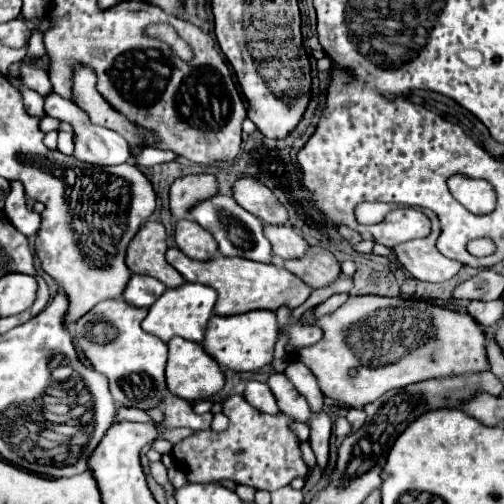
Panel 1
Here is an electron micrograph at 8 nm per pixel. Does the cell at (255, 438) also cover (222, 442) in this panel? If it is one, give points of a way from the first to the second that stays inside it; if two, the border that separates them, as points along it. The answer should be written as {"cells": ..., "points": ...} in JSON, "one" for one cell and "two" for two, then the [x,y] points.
{"cells":"one","points":[[239,426]]}

